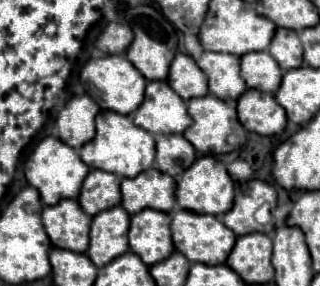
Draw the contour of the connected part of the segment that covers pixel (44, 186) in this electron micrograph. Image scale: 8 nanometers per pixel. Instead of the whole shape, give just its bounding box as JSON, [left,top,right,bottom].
[24,136,90,206]

